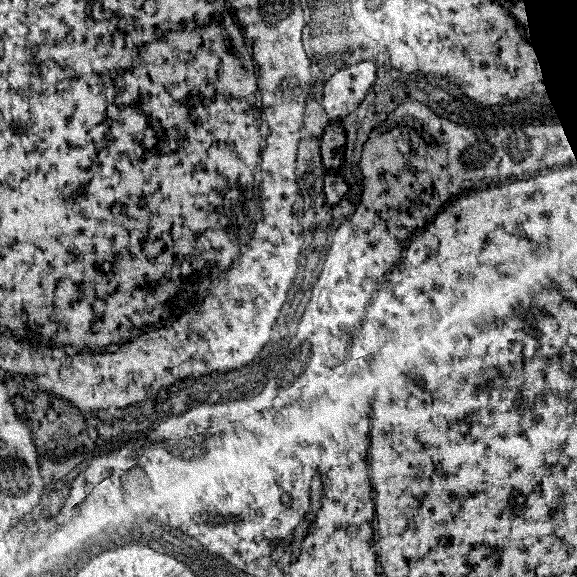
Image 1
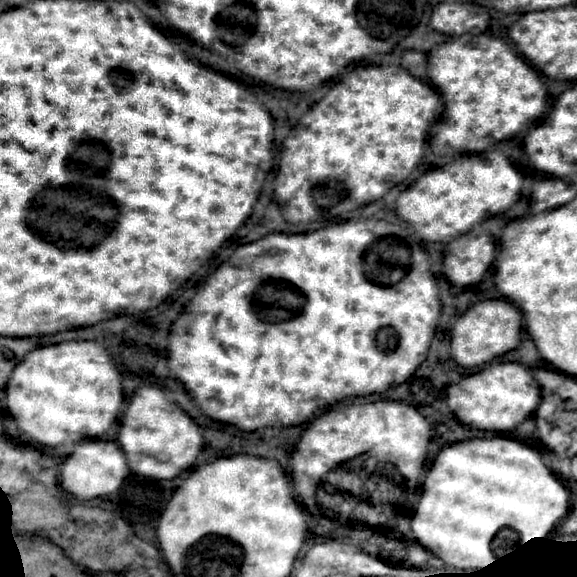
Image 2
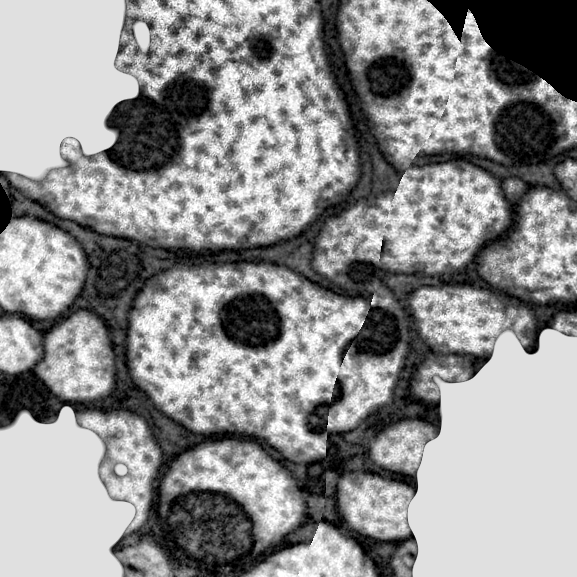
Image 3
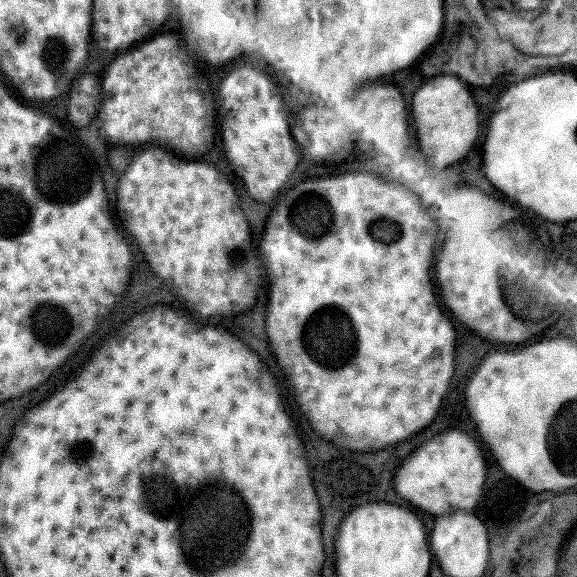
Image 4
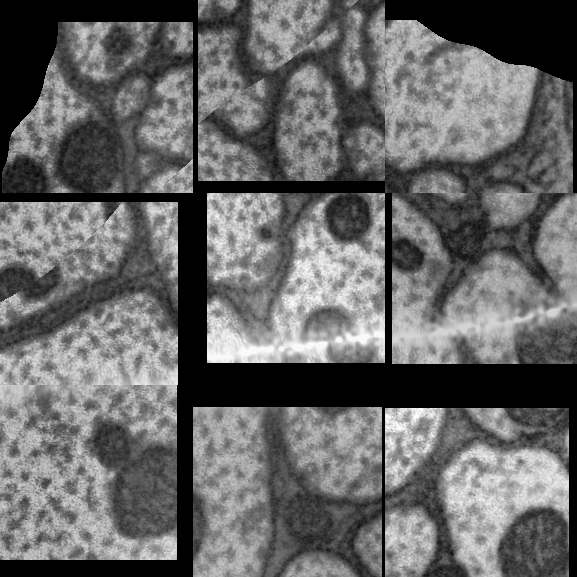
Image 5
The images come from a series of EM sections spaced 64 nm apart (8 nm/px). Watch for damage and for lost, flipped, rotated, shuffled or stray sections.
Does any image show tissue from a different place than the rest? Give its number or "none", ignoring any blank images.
1

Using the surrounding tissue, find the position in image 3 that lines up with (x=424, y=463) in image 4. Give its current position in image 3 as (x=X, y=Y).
(x=95, y=348)

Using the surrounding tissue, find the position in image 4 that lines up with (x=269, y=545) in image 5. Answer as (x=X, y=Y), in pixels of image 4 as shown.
(x=320, y=514)

